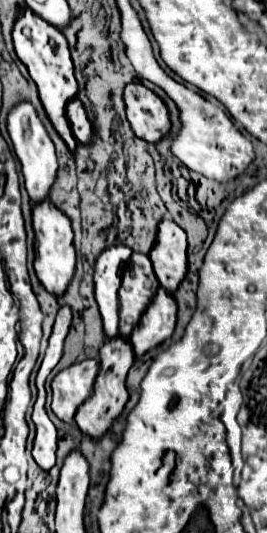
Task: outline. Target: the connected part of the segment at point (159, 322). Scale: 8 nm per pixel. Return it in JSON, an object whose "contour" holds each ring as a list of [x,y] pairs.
{"contour":[[[159,288],[157,296],[151,300],[149,308],[141,314],[141,320],[133,328],[129,340],[133,344],[133,350],[141,356],[153,346],[165,342],[175,328],[177,320],[177,304],[175,298],[165,292],[165,288]]]}

